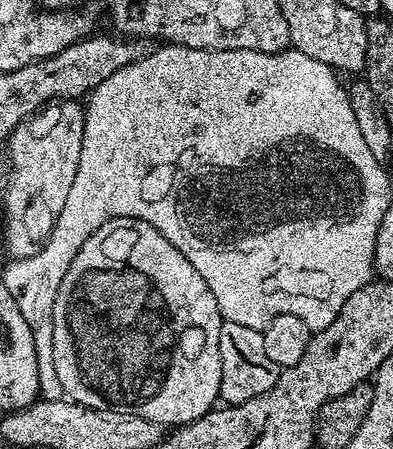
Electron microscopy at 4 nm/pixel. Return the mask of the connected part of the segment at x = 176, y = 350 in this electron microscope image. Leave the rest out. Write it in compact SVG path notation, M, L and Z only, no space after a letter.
M117 217L103 222L99 230L77 251L65 279L61 283L61 291L57 295L57 303L53 307L53 367L57 367L57 379L61 379L64 394L78 405L90 409L101 409L112 413L137 415L141 419L155 421L161 426L182 427L190 425L192 421L201 419L206 413L216 408L220 400L221 387L221 355L219 354L219 340L224 319L219 313L217 299L213 299L213 291L209 291L209 283L197 275L197 267L161 235L151 225L137 221L134 217Z

